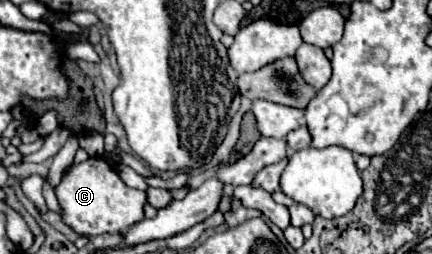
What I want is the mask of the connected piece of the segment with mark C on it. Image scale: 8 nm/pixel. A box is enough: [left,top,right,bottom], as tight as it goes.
[56,158,148,236]

